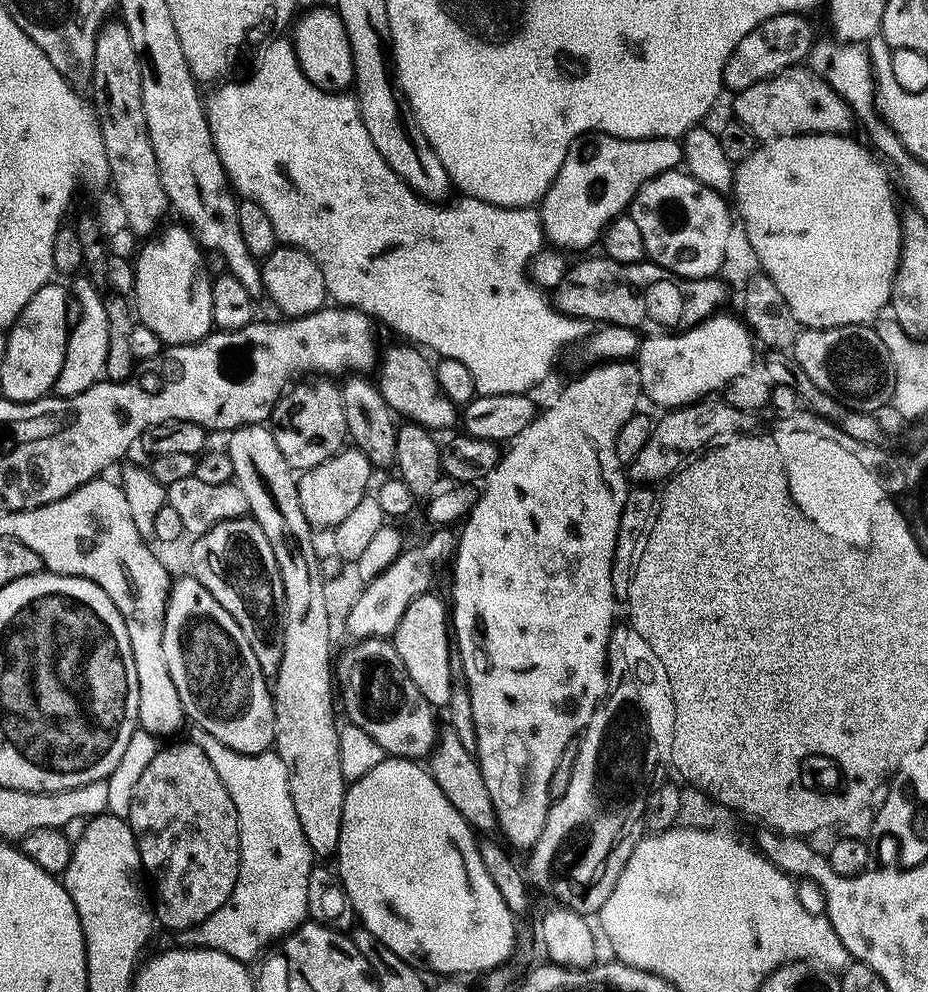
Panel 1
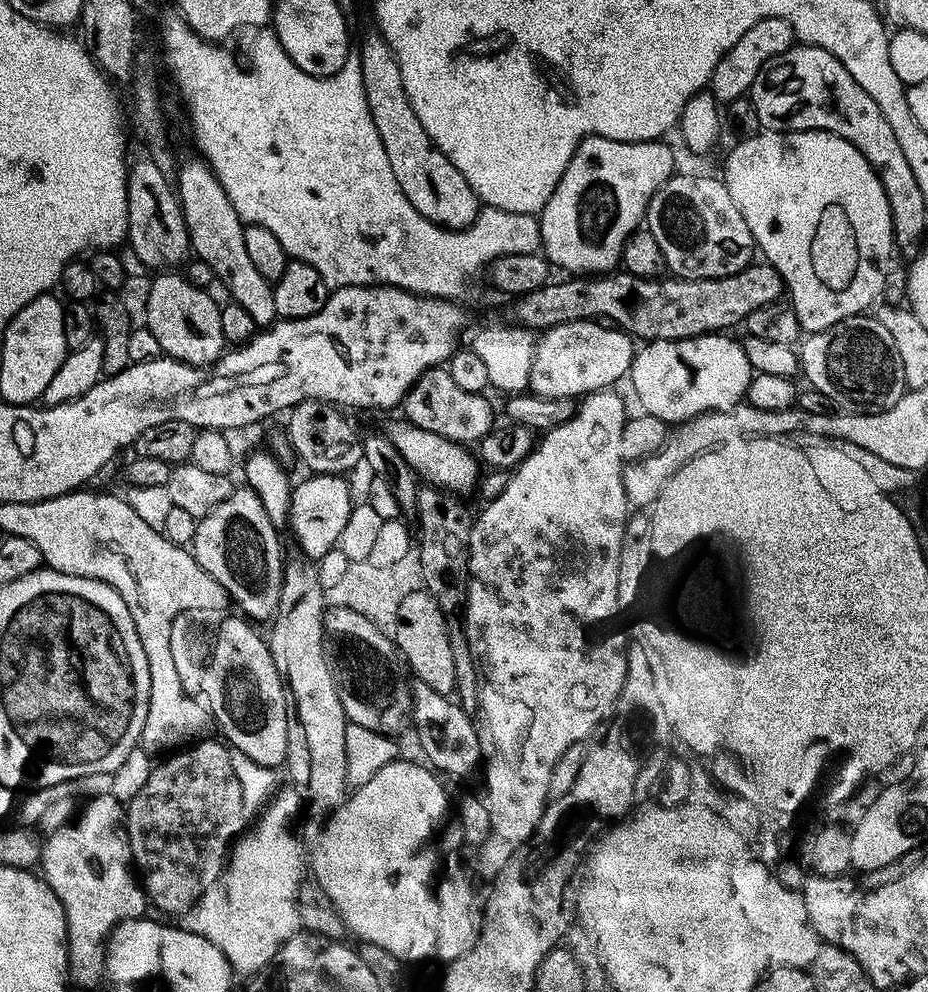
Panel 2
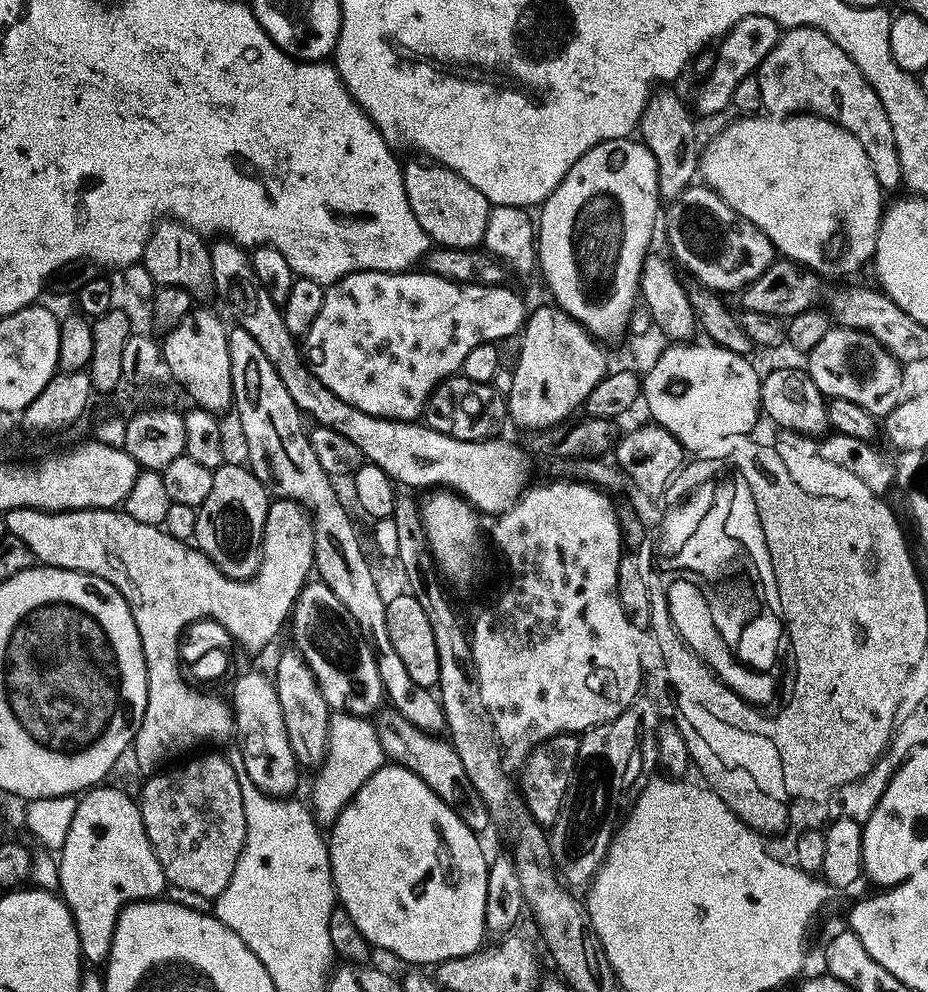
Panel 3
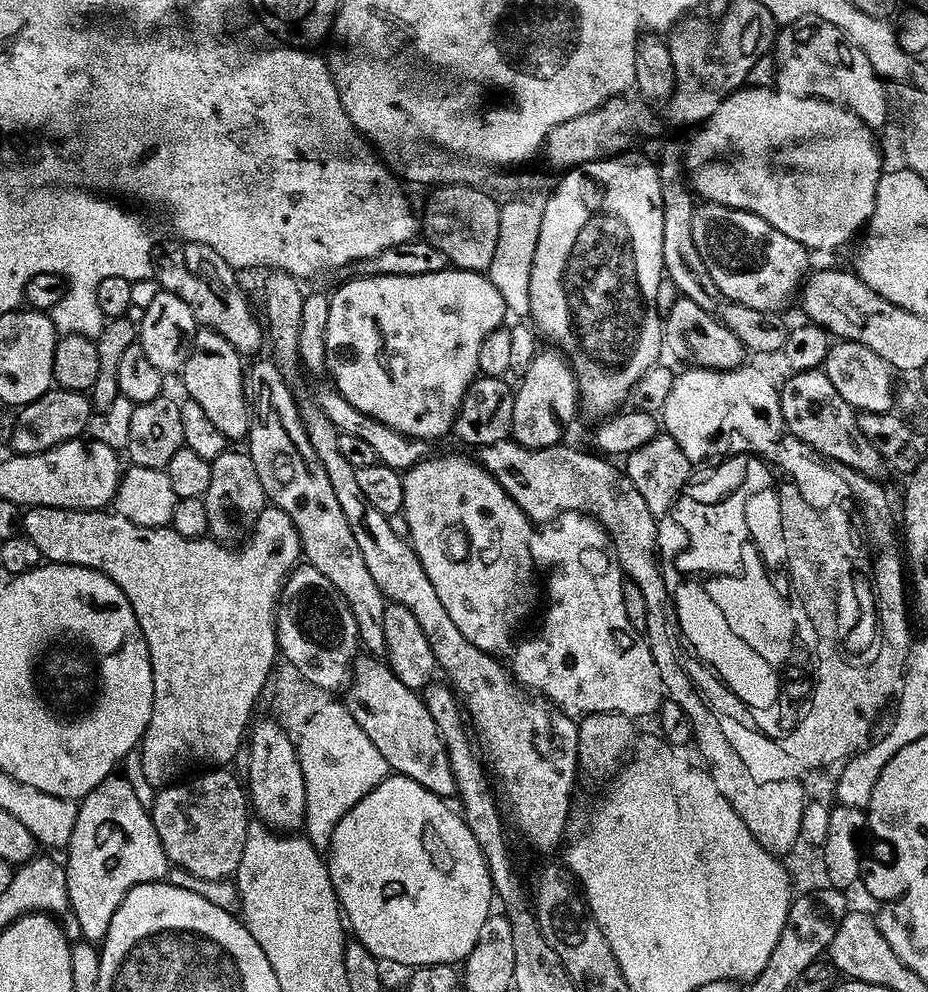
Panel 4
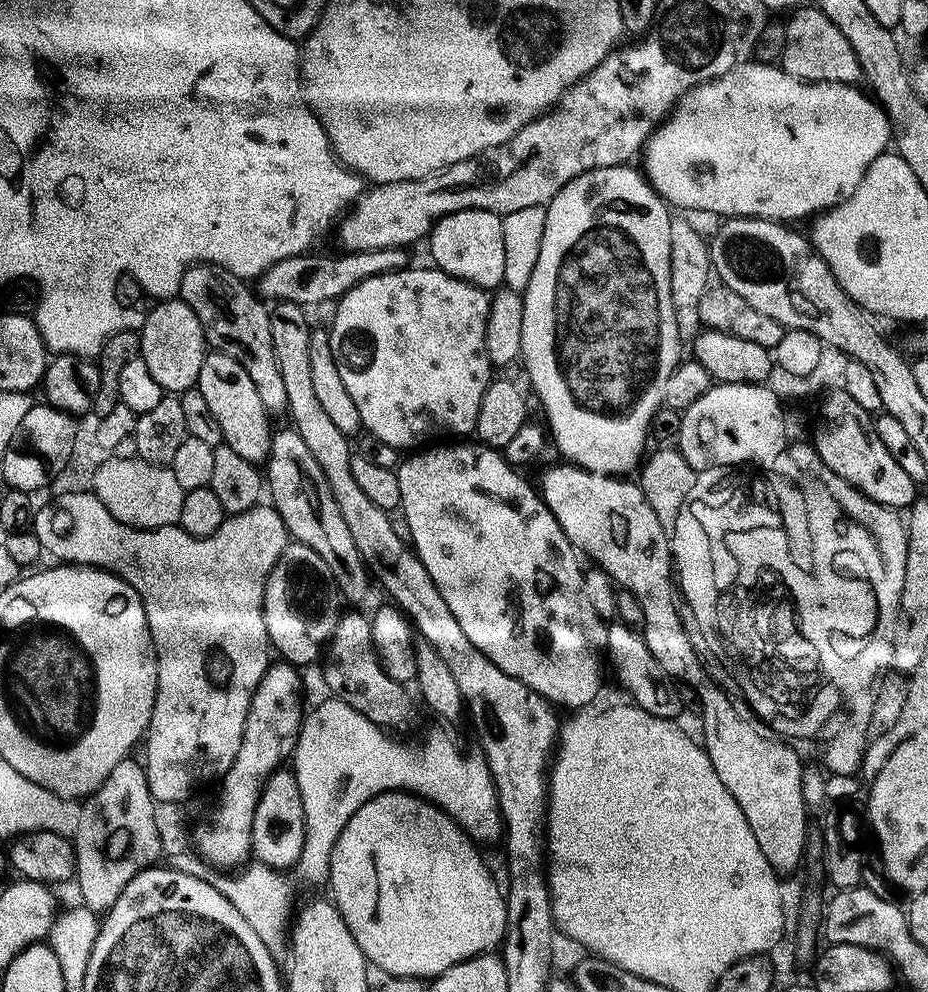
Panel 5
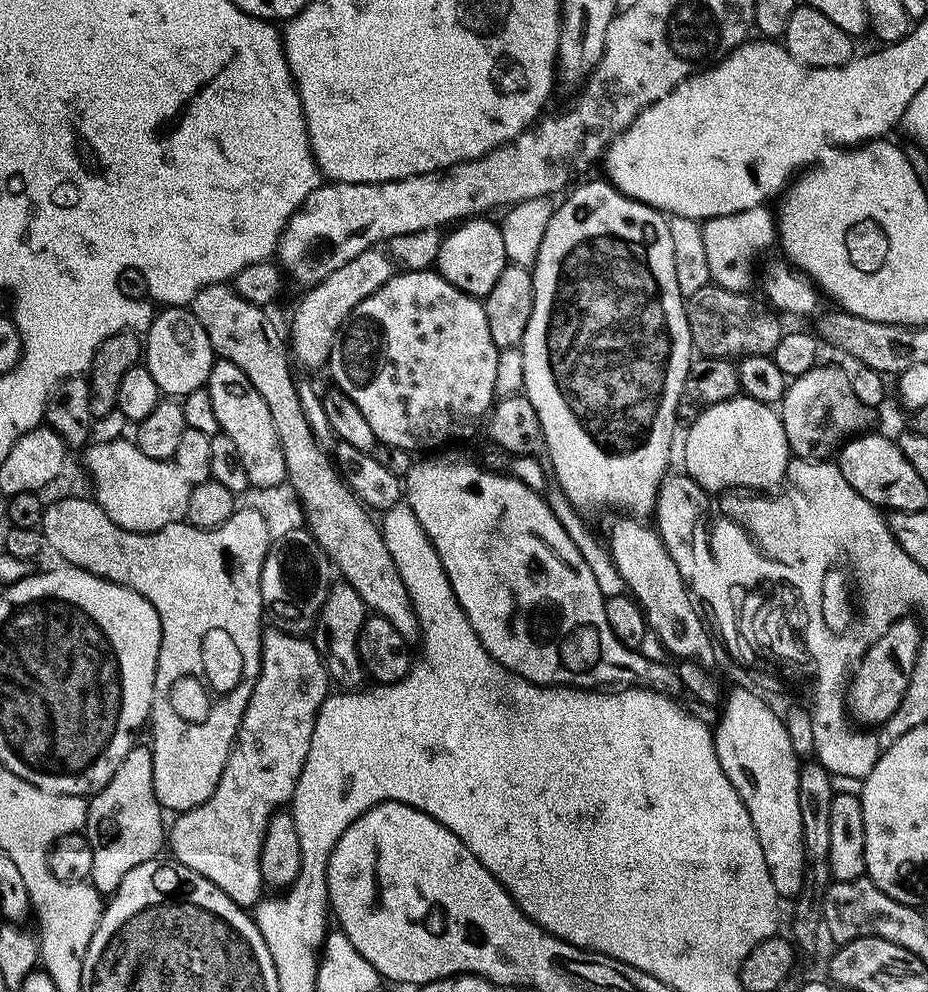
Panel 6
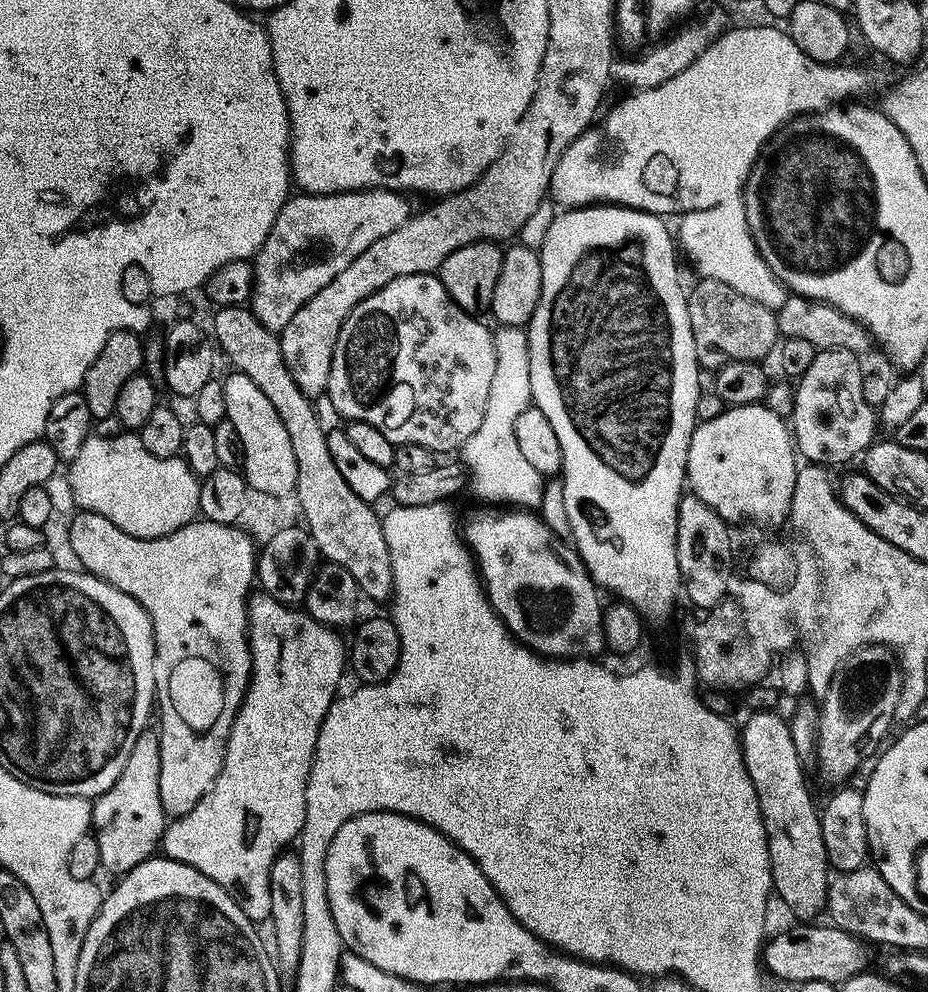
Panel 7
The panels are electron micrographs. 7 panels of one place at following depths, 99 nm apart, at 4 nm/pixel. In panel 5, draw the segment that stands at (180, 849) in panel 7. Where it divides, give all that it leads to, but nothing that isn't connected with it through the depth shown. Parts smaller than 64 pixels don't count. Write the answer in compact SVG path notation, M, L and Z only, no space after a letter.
M287 662L273 663L262 678L252 699L248 721L244 727L242 750L234 766L223 777L224 797L212 816L212 824L204 824L196 832L194 848L200 859L217 870L240 870L252 855L252 827L258 810L260 791L274 773L293 759L300 730L304 726L304 696L300 693L300 676L293 665Z

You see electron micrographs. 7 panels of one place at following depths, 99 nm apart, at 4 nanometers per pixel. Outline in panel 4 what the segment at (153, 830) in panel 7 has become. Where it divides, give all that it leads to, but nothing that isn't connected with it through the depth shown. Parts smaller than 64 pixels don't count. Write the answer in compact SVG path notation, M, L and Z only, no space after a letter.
M113 774L102 781L90 795L84 797L76 813L76 825L72 841L66 845L68 860L66 867L69 882L70 916L76 919L85 941L93 946L103 945L110 930L110 922L114 922L114 914L118 914L118 906L134 890L143 884L158 884L168 879L170 865L168 855L162 846L162 838L158 838L158 830L154 830L154 822L146 804L140 801L136 788L120 774Z

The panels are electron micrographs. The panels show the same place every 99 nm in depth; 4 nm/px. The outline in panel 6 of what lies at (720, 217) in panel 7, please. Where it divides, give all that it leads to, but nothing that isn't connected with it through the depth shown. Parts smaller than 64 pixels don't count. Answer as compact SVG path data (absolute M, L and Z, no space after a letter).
M767 207L755 208L742 214L723 216L707 221L704 228L704 260L708 263L708 272L719 287L731 292L747 293L752 284L752 263L759 252L767 250L778 240L778 224L768 213Z

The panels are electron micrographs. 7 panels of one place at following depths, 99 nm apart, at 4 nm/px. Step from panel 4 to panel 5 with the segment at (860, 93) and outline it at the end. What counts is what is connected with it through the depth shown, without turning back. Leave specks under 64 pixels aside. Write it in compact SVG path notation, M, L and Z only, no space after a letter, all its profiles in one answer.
M801 6L791 13L792 21L787 21L786 46L782 67L794 78L807 84L851 84L859 85L864 80L864 71L854 54L854 46L846 42L842 30L826 18L815 6Z

